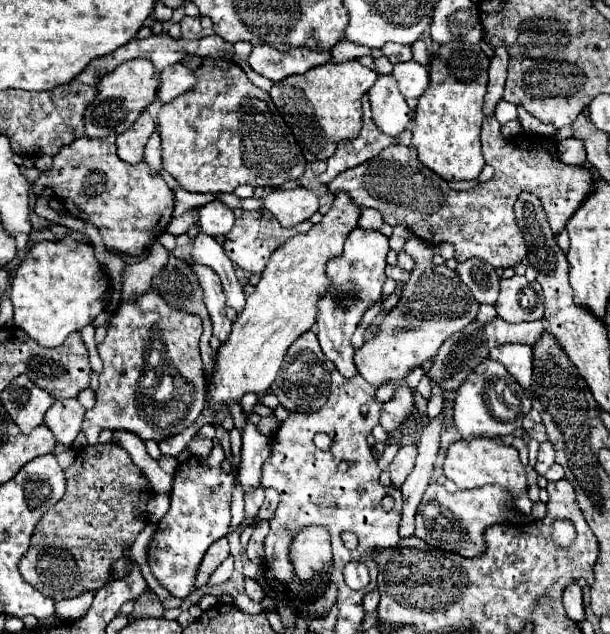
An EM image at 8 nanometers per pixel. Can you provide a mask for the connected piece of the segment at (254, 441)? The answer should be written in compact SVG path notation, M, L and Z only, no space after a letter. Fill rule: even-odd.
M247 421L239 465L239 481L243 485L243 491L259 487L259 471L269 455L271 455L271 439L261 435L257 427Z

